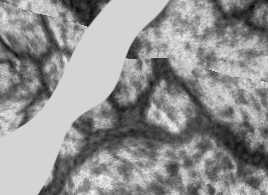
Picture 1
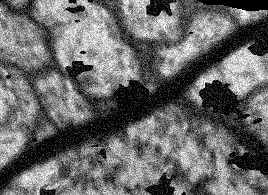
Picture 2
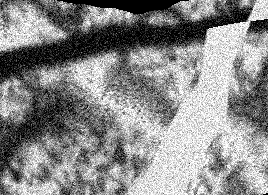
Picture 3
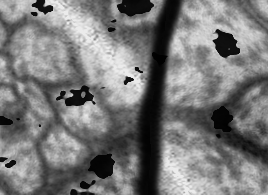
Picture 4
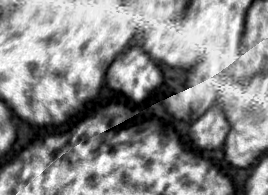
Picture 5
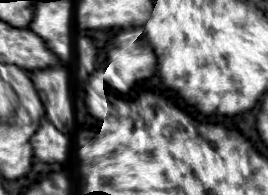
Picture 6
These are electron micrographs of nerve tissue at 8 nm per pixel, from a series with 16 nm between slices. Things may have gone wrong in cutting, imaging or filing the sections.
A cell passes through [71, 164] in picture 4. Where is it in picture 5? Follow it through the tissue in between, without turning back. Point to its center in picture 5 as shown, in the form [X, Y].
[209, 133]

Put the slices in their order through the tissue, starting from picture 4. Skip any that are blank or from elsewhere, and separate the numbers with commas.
4, 5, 6, 1, 2, 3

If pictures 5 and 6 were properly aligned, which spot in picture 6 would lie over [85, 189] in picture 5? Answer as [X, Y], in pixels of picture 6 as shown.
[159, 165]

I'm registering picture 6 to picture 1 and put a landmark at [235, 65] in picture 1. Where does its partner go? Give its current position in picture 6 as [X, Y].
[233, 36]

